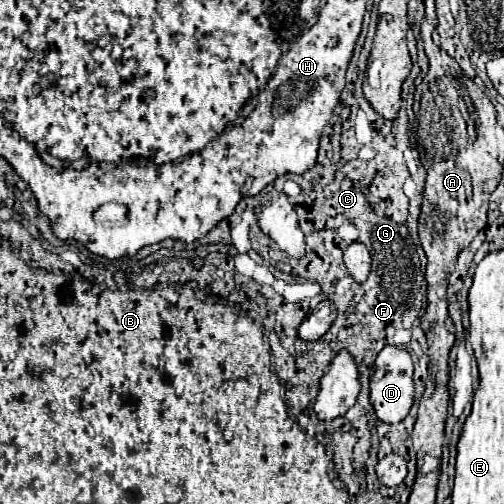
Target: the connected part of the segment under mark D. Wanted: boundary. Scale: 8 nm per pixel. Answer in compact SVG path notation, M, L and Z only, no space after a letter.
M384 346L374 362L372 376L370 376L370 404L376 416L386 424L396 424L408 416L412 398L414 398L414 382L412 382L410 354L398 346Z

